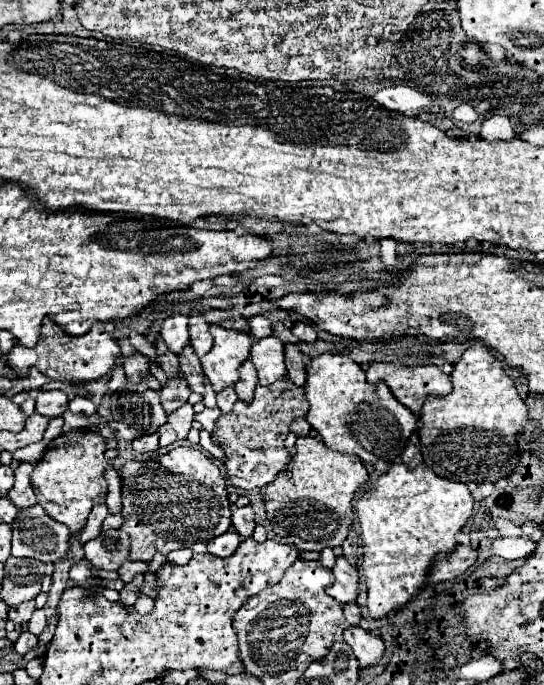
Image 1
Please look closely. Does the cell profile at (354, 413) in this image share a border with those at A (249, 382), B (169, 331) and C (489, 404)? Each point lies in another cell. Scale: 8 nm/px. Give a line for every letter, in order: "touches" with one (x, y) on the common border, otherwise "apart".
A: apart
B: apart
C: touches (417, 423)

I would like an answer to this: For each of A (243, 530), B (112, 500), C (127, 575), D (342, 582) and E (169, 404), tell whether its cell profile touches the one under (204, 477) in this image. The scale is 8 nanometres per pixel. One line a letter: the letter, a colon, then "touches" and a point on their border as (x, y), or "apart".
A: touches (231, 518)
B: touches (121, 490)
C: touches (140, 561)
D: apart
E: apart

